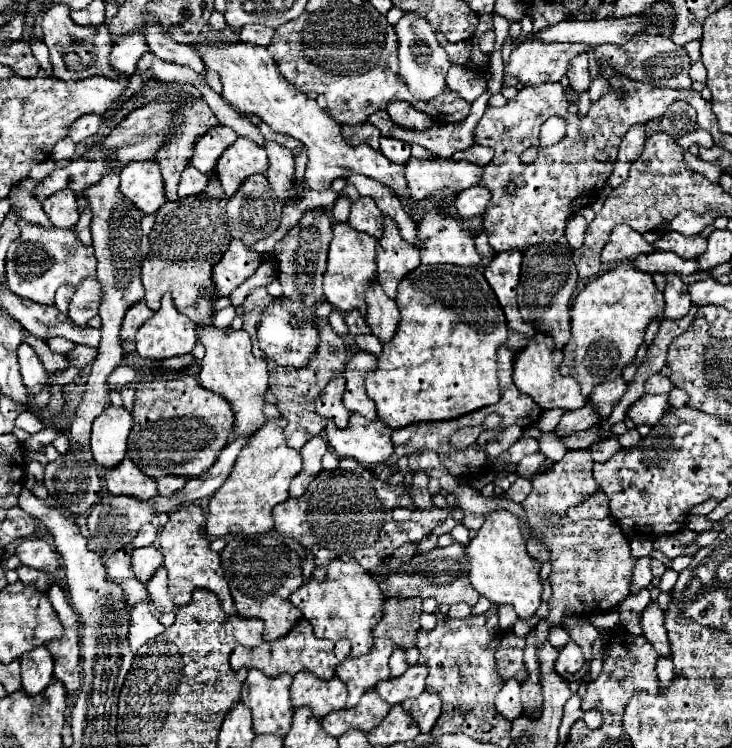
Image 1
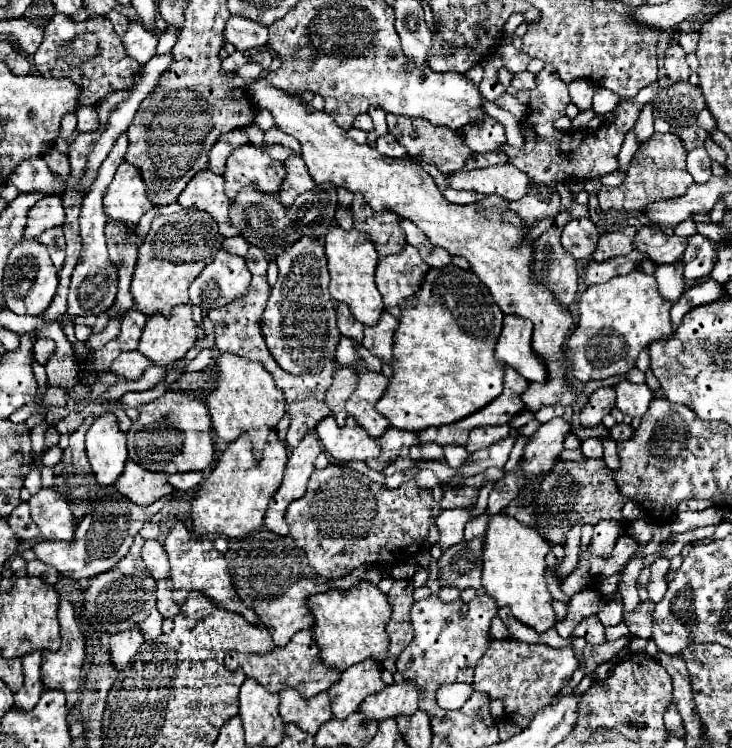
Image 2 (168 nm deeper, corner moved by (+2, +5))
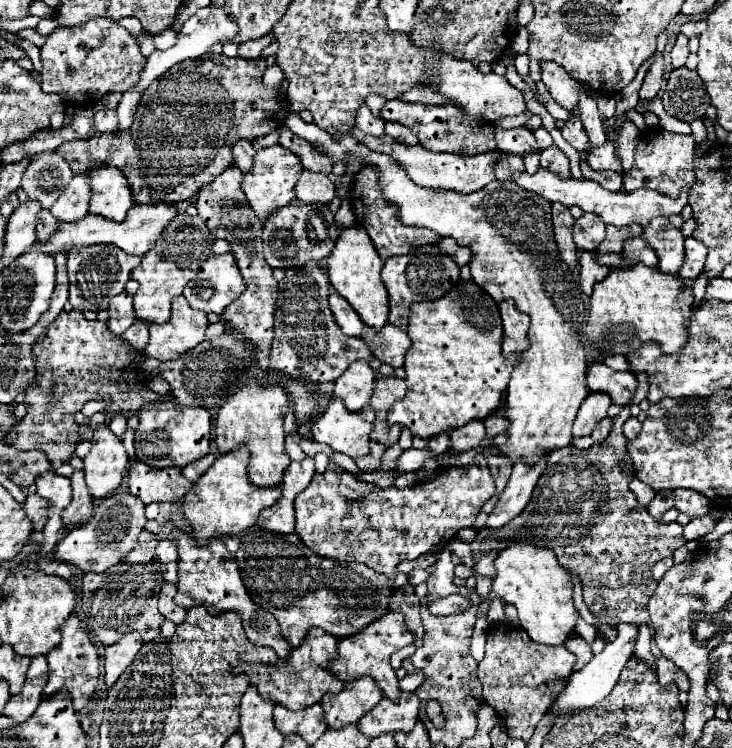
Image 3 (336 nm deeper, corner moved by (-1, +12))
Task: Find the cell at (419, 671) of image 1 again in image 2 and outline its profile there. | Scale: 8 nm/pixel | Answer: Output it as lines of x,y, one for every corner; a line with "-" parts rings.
394,683
386,689
382,689
378,695
370,695
364,699
360,713
364,715
364,721
384,721
384,719
396,719
400,715
414,715
418,709
418,689
414,683

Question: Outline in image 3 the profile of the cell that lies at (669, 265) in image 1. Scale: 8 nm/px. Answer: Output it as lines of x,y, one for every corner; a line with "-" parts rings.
583,252
579,260
579,278
581,278
581,288
589,296
593,290
595,282
601,282
609,274
609,266
599,264
593,258
593,252

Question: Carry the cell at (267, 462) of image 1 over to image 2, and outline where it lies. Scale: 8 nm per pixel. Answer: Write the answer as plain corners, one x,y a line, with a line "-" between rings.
276,431
270,433
264,449
264,457
260,463
254,461
250,451
250,437
240,435
234,443
226,447
222,453
216,469
210,473
210,477
200,485
198,493
192,499
192,525
196,535
226,535
226,537
242,537
250,531
262,529
262,519
266,513
266,507
270,499
274,497
274,491
278,491
284,469
288,461
288,449
286,443
282,443
276,435

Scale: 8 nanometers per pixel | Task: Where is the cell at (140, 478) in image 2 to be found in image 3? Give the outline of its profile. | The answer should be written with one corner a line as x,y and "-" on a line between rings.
139,460
129,466
127,484
129,484
129,492
141,498
143,504
183,498
193,486
187,478
183,478
181,468
157,470

